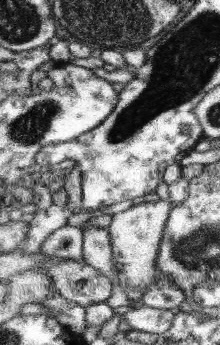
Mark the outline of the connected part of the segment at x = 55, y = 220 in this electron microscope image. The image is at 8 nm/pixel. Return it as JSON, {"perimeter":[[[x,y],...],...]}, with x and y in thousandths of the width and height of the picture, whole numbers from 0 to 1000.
{"perimeter":[[[305,591],[295,597],[218,597],[209,606],[173,606],[155,629],[127,643],[132,661],[109,716],[95,730],[118,736],[177,736],[191,701],[255,672],[264,661],[309,652],[309,632],[336,620]]]}

